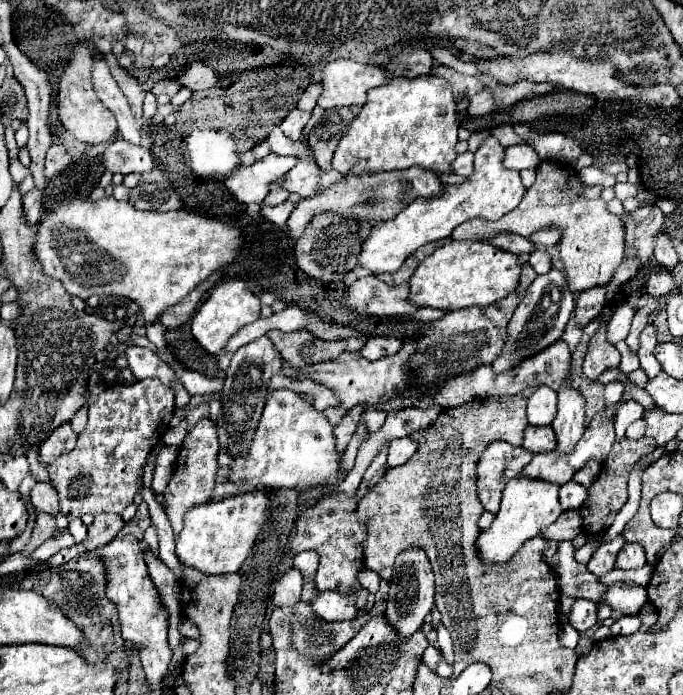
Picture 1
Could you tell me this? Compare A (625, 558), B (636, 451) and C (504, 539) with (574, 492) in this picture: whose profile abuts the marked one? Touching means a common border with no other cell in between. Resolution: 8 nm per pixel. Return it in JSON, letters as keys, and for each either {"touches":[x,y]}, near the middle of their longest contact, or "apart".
{"A":"apart","B":{"touches":[584,499]},"C":{"touches":[558,498]}}

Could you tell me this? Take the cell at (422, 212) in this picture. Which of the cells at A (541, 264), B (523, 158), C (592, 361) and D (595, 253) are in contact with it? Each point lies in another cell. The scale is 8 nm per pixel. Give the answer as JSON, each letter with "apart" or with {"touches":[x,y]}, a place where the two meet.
{"A":"apart","B":{"touches":[504,165]},"C":"apart","D":{"touches":[486,219]}}

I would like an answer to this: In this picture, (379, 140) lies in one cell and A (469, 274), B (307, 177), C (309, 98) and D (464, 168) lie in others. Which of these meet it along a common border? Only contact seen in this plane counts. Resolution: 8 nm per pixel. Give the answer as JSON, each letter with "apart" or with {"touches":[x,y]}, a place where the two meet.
{"A":"apart","B":{"touches":[336,170]},"C":"apart","D":{"touches":[451,162]}}

